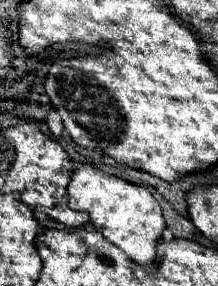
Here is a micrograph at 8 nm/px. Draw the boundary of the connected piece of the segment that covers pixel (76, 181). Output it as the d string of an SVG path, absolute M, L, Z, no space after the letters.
M78 164L68 184L68 206L72 210L88 212L94 228L100 230L106 240L116 244L134 262L154 262L156 242L164 230L164 216L160 204L146 186L110 176L94 164Z

